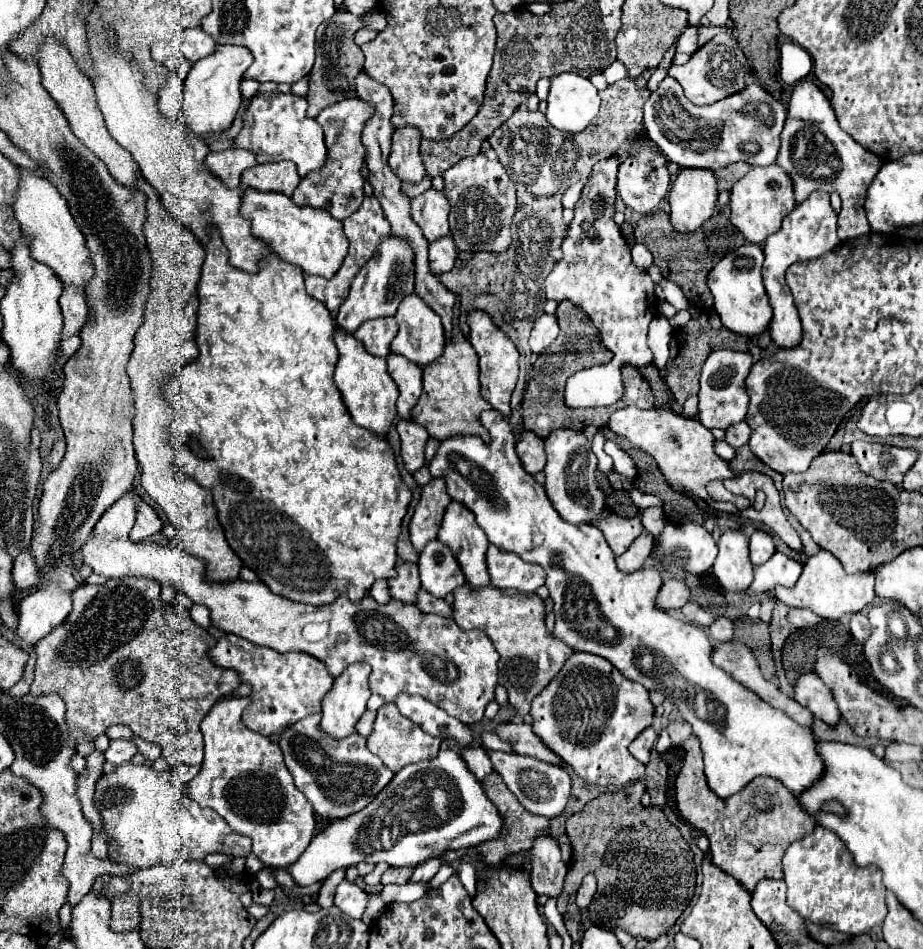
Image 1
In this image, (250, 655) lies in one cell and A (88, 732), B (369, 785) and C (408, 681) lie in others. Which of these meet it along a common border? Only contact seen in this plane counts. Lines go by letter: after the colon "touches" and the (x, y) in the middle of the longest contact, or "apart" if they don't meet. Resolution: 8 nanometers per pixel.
A: touches (220, 666)
B: touches (299, 720)
C: touches (282, 652)

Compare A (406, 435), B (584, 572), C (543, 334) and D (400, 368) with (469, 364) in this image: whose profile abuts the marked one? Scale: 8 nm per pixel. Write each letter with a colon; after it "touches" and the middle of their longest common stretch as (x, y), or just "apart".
A: touches (421, 425)
B: touches (475, 435)
C: apart
D: touches (421, 392)

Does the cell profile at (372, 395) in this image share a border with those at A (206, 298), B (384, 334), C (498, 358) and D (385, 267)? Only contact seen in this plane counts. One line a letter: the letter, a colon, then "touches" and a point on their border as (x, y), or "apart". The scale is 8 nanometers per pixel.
A: touches (341, 394)
B: touches (366, 349)
C: apart
D: touches (345, 331)

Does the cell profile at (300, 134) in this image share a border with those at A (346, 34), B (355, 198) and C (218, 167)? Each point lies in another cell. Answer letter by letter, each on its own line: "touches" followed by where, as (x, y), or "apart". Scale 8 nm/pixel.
A: touches (307, 108)
B: touches (325, 145)
C: touches (248, 150)

